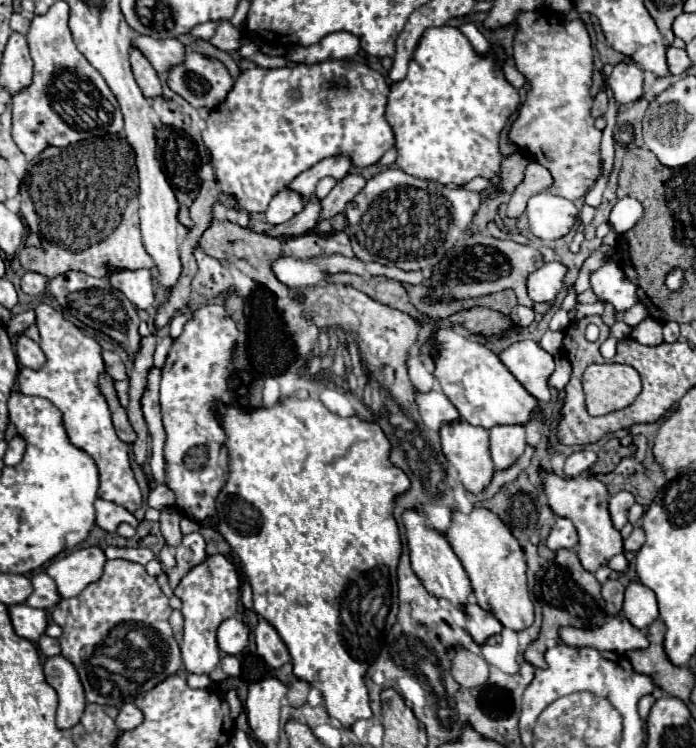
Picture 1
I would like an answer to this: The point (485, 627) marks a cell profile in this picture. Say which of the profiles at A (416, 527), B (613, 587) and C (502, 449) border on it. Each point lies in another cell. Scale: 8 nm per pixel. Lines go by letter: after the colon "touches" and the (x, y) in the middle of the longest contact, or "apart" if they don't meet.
A: touches (466, 605)
B: apart
C: apart

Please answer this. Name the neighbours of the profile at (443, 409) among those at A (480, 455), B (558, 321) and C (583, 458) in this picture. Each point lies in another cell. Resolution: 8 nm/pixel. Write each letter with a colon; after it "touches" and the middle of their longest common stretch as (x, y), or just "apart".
A: touches (448, 424)
B: apart
C: apart

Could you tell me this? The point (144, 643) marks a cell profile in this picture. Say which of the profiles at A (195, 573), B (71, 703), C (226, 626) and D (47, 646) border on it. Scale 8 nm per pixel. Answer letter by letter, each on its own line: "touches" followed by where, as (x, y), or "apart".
A: touches (180, 655)
B: touches (77, 674)
C: apart
D: touches (60, 646)

